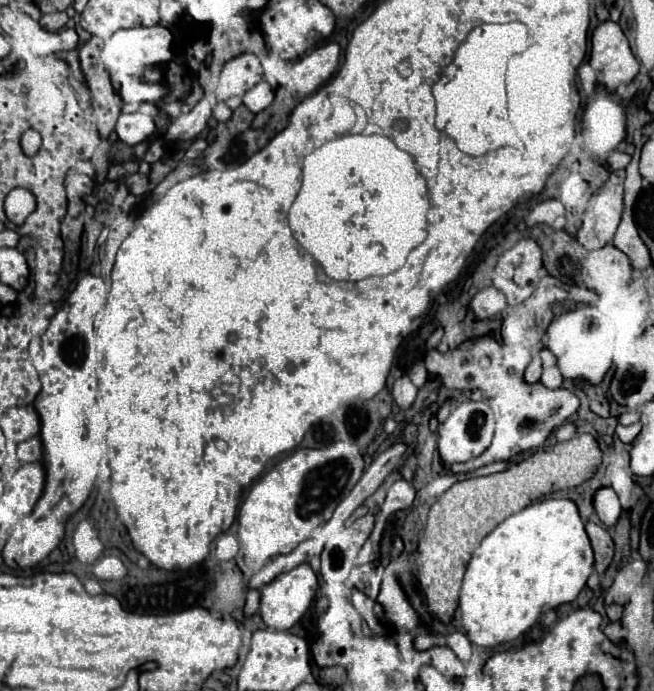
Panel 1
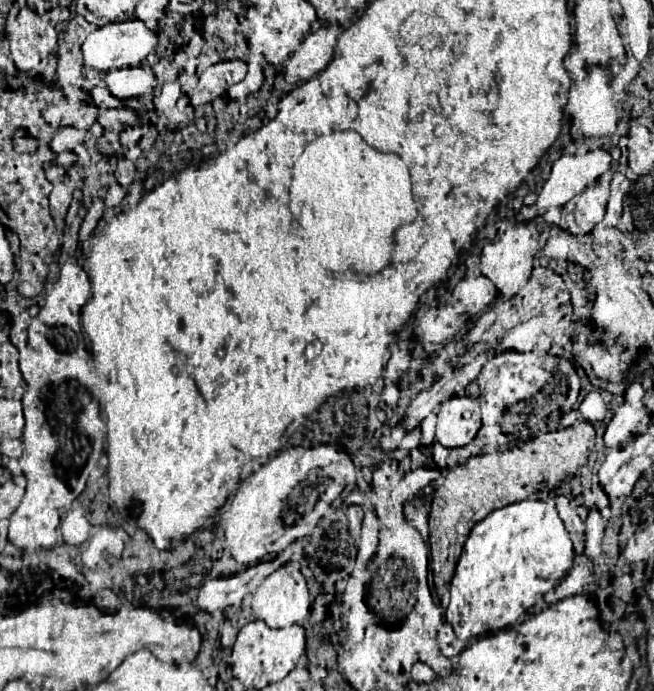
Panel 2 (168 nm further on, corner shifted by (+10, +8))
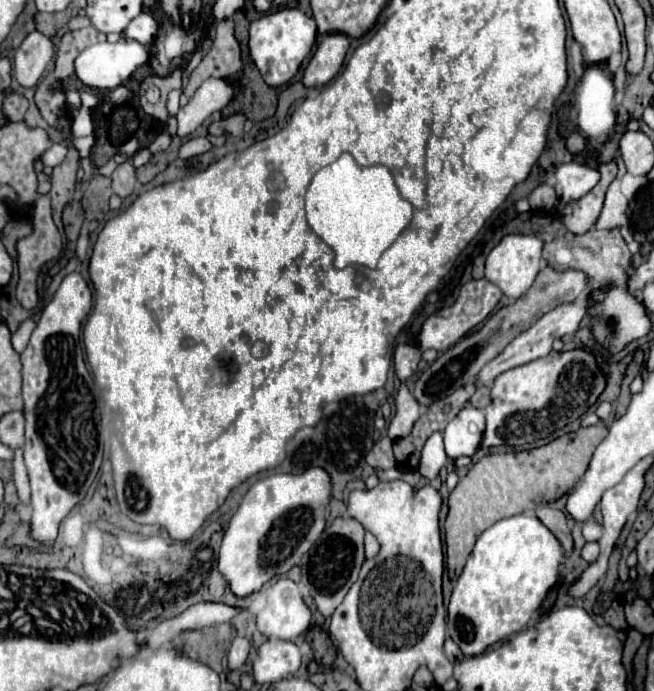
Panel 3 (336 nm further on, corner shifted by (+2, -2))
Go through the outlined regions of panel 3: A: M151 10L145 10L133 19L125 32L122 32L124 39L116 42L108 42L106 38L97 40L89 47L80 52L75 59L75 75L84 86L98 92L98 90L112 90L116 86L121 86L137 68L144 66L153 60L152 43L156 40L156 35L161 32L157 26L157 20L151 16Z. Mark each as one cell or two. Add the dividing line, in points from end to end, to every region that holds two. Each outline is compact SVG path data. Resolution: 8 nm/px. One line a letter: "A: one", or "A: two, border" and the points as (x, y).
A: two, border (124, 38), (136, 39), (150, 46)

